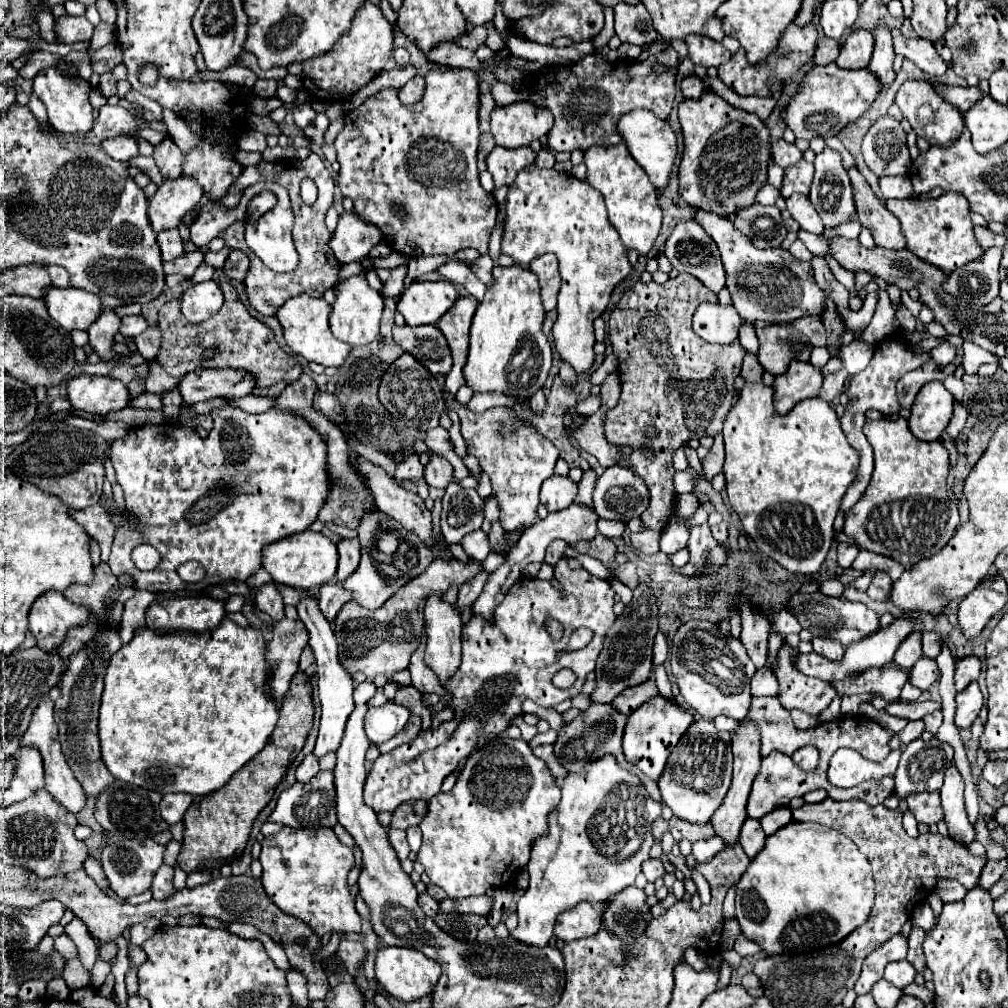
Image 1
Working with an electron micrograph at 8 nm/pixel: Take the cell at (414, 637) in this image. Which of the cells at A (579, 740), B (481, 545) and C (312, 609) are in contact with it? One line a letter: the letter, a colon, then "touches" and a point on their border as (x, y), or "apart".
A: apart
B: touches (474, 558)
C: touches (337, 652)

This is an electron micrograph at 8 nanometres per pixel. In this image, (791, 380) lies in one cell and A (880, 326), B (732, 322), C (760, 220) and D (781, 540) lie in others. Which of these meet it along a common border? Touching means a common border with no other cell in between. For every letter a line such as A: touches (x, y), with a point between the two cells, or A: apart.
A: apart
B: apart
C: apart
D: touches (791, 409)

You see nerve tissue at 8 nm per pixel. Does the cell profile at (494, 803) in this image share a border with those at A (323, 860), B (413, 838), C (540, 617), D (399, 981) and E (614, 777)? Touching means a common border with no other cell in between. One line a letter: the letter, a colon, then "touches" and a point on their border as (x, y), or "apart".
A: apart
B: touches (421, 838)
C: touches (467, 757)
D: apart
E: touches (547, 824)

